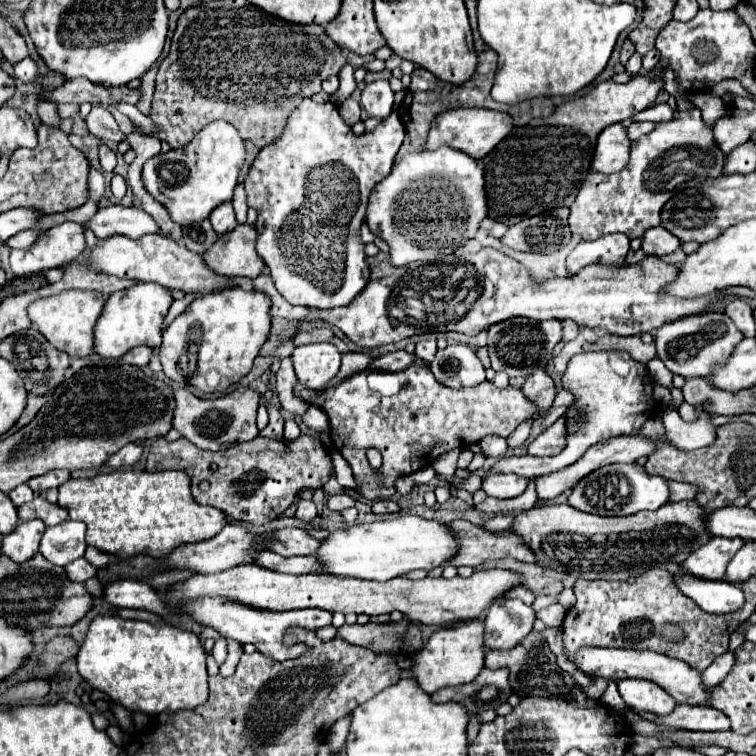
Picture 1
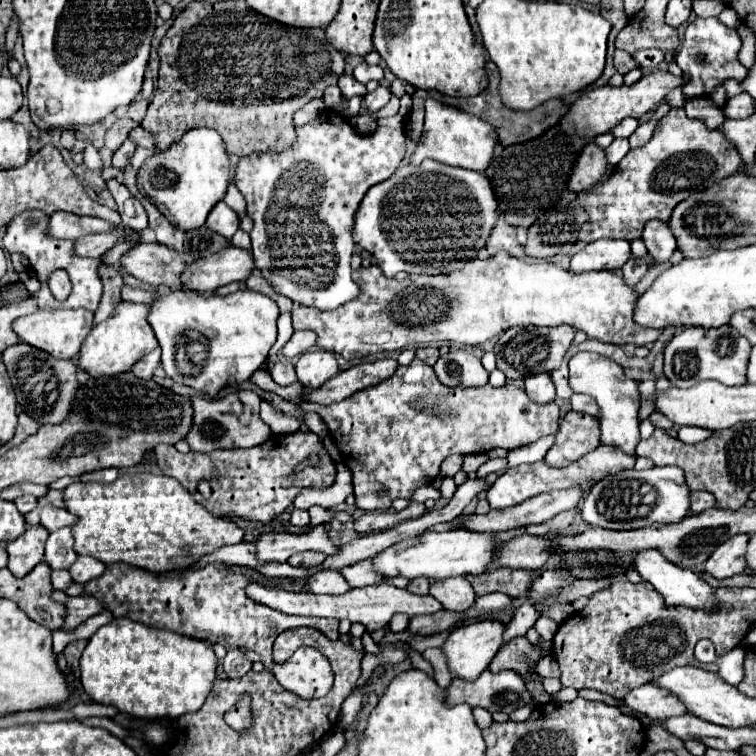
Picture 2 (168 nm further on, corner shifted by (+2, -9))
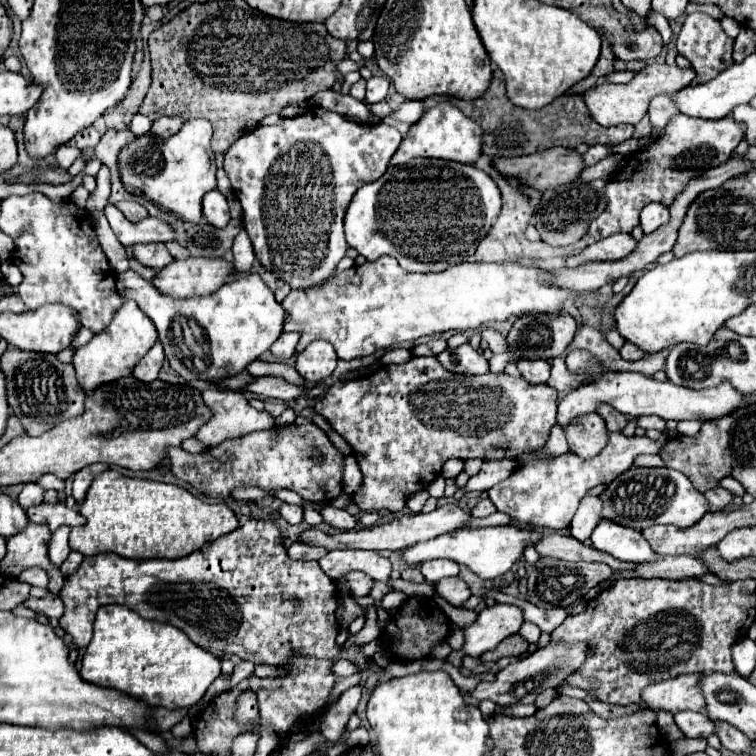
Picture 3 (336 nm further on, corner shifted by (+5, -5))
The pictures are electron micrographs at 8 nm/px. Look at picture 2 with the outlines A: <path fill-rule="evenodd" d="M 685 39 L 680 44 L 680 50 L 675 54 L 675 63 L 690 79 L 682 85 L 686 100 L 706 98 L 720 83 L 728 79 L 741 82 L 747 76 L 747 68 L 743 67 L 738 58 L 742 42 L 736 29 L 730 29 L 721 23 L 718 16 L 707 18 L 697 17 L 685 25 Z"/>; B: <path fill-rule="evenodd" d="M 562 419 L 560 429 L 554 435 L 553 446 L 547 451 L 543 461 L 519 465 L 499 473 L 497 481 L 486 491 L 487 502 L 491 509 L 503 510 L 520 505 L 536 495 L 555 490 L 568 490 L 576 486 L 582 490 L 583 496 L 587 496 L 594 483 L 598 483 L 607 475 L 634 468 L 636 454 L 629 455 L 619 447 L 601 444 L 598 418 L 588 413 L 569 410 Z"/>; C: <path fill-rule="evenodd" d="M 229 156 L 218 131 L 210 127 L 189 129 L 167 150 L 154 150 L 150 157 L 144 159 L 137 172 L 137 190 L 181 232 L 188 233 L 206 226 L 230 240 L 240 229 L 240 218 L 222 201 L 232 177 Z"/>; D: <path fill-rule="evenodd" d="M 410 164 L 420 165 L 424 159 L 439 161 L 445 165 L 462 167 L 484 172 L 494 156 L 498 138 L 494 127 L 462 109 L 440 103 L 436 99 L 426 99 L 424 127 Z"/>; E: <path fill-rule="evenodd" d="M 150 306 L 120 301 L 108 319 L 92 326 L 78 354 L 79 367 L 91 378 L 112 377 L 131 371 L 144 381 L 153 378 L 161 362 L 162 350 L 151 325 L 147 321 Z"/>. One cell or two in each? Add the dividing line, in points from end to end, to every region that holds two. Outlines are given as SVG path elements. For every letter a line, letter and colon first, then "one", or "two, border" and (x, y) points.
A: one
B: two, border (602, 445), (566, 466), (552, 465), (544, 460)
C: two, border (221, 201), (208, 213), (205, 219), (206, 225)
D: one
E: two, border (158, 348), (156, 347), (145, 354), (131, 370)

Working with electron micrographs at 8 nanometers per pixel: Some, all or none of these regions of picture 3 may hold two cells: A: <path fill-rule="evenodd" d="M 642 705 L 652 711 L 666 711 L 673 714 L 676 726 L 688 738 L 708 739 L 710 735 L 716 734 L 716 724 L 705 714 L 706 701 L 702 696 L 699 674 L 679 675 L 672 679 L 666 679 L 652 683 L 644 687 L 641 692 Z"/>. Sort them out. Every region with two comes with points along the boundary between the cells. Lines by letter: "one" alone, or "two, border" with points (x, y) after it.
A: two, border (704, 712), (679, 710), (673, 714)

